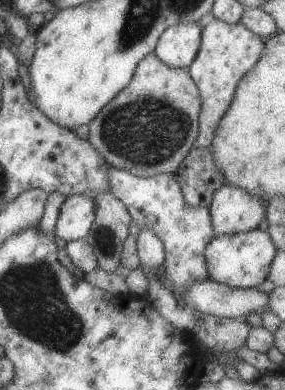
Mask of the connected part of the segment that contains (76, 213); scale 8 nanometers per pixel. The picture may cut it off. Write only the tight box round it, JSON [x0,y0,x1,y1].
[55,194,95,241]

